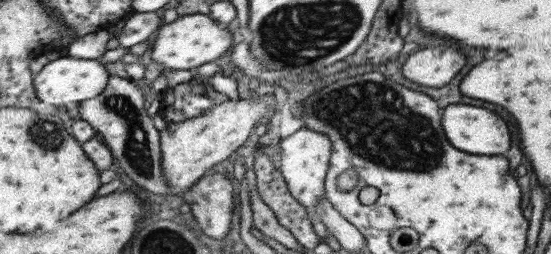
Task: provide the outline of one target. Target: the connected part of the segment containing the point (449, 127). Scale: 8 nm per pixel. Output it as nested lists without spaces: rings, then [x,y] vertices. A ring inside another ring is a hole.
[[[448,105],[442,109],[440,115],[442,131],[452,147],[464,153],[474,153],[474,155],[496,155],[502,153],[510,147],[510,131],[498,115],[486,111],[486,109],[476,109],[472,105]]]

